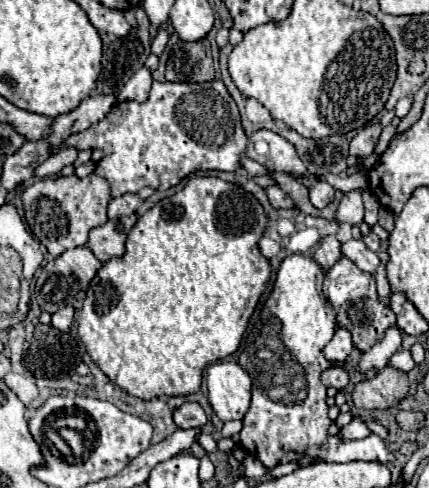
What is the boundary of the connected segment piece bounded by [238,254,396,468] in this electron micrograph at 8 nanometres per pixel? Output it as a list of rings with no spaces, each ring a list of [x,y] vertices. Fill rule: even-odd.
[[[290,254],[280,262],[274,288],[260,308],[260,318],[244,336],[238,356],[238,364],[252,378],[252,404],[242,420],[240,446],[268,468],[274,468],[288,450],[316,454],[324,442],[328,442],[328,456],[320,458],[326,462],[394,462],[392,450],[376,434],[358,442],[340,442],[328,434],[332,420],[328,418],[326,386],[320,382],[320,374],[334,366],[344,368],[346,362],[330,362],[322,352],[336,330],[336,312],[322,292],[322,280],[324,270],[314,258]]]

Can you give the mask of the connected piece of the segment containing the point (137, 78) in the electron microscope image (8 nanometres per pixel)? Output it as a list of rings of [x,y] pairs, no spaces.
[[[144,66],[124,84],[124,88],[116,94],[116,98],[118,98],[118,102],[124,102],[124,100],[144,102],[144,100],[148,100],[150,88],[152,88],[152,76],[150,76],[150,70]]]

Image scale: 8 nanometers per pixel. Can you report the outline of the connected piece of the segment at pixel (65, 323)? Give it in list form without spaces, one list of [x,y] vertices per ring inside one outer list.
[[[64,306],[52,314],[52,326],[62,332],[66,332],[72,326],[72,322],[74,322],[74,308],[70,306]]]

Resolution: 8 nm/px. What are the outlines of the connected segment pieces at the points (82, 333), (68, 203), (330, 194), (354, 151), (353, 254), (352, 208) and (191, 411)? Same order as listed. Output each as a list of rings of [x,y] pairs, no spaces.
[[[198,176],[138,218],[128,234],[124,256],[102,264],[76,316],[78,336],[88,356],[112,384],[140,400],[188,396],[200,390],[204,368],[238,350],[248,320],[266,290],[272,268],[256,244],[264,226],[266,214],[252,194],[220,178]]]
[[[76,174],[56,178],[46,176],[24,188],[20,194],[30,230],[54,258],[60,256],[64,250],[84,246],[88,242],[90,228],[100,226],[108,220],[106,208],[110,198],[110,184],[98,174],[90,174],[86,178],[78,178]]]
[[[316,182],[312,188],[310,188],[310,202],[316,206],[316,208],[326,208],[334,198],[334,188],[328,184],[328,182]]]
[[[370,124],[366,126],[362,132],[358,132],[352,142],[350,142],[350,154],[360,158],[360,156],[368,156],[374,152],[376,148],[376,142],[380,138],[380,132],[382,132],[382,126],[380,124]]]
[[[348,240],[342,244],[342,254],[350,258],[358,268],[368,270],[372,276],[376,276],[376,270],[380,266],[380,258],[376,252],[368,250],[364,240]]]
[[[352,190],[346,192],[338,204],[336,212],[338,222],[348,222],[348,224],[362,224],[364,220],[364,204],[362,204],[362,192]]]
[[[186,402],[174,412],[174,422],[180,428],[196,428],[196,430],[200,430],[208,422],[208,418],[206,418],[206,414],[204,414],[200,404]]]

